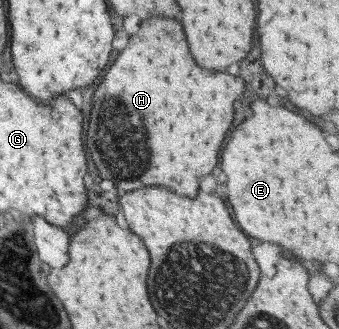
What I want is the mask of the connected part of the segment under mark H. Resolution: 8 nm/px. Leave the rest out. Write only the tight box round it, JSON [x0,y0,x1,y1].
[86,18,242,198]

